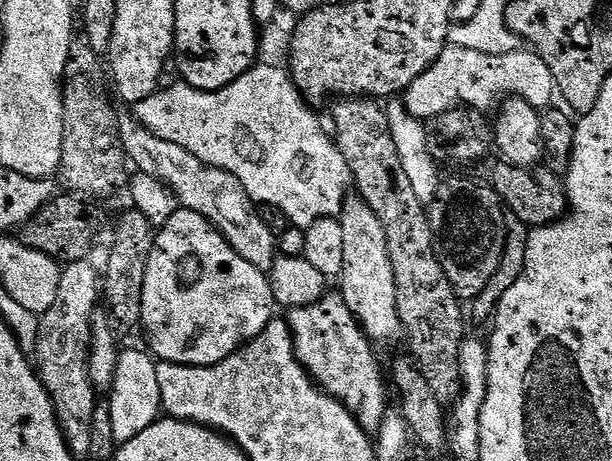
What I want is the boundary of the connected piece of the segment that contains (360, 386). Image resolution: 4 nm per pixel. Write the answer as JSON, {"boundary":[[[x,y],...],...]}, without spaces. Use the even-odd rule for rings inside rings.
{"boundary":[[[326,294],[321,300],[305,308],[295,308],[288,313],[287,323],[293,335],[293,345],[297,351],[297,360],[305,367],[313,383],[322,388],[329,396],[339,401],[366,432],[373,434],[382,427],[385,420],[385,407],[389,404],[389,396],[385,393],[387,376],[381,373],[381,364],[373,353],[374,341],[361,331],[361,325],[353,316],[353,312],[339,294]]]}

